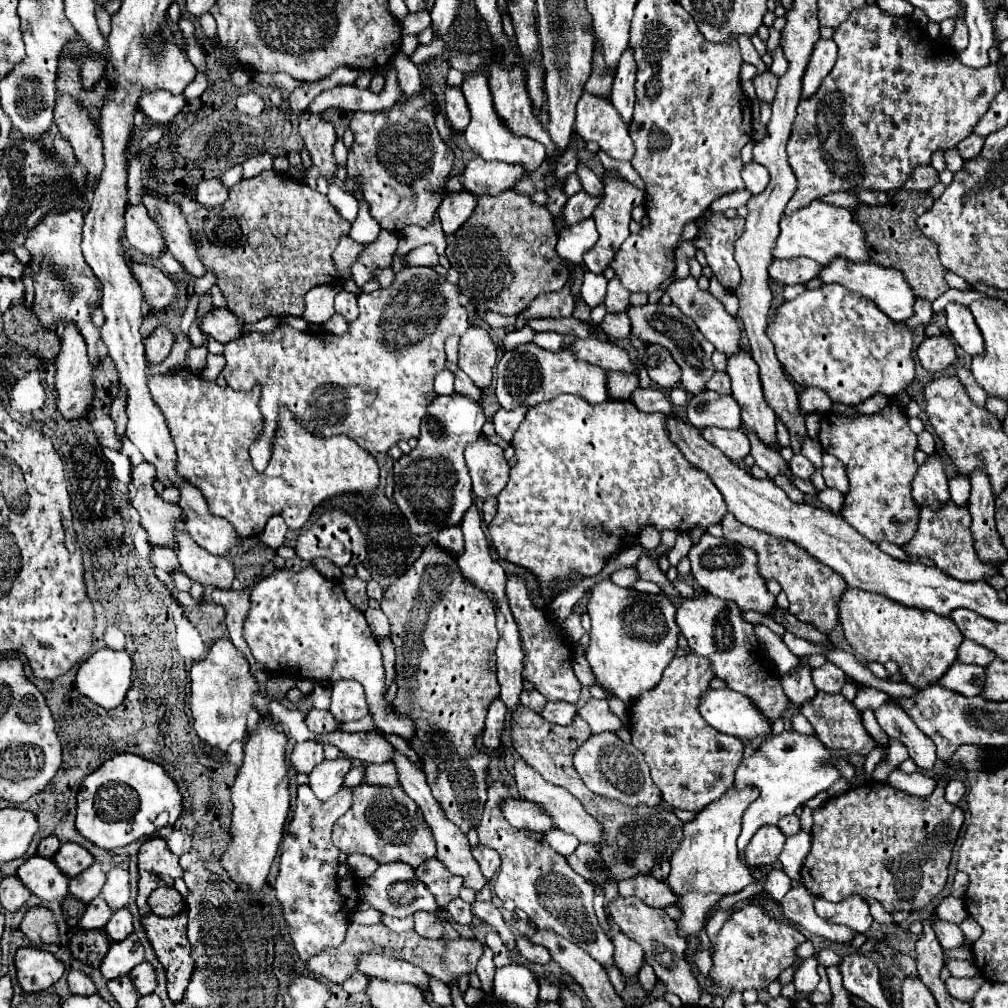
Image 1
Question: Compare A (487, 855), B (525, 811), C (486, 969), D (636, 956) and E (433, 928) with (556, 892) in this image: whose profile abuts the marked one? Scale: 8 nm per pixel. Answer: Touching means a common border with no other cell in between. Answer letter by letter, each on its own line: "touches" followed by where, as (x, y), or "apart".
A: touches (499, 857)
B: touches (517, 827)
C: apart
D: touches (613, 950)
E: apart

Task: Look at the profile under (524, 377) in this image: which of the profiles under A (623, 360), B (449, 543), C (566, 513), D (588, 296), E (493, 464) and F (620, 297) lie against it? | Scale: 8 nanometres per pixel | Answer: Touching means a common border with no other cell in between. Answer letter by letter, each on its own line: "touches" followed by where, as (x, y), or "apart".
A: touches (585, 360)
B: apart
C: touches (570, 393)
D: apart
E: apart
F: apart

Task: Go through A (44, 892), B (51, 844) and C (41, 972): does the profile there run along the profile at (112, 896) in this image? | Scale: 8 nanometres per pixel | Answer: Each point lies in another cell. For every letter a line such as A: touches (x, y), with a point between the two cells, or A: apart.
A: apart
B: apart
C: apart

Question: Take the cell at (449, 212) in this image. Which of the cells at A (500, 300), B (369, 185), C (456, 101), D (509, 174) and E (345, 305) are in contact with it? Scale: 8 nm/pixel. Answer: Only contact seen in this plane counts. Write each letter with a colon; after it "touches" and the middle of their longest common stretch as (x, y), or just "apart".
A: touches (468, 217)
B: touches (438, 207)
C: apart
D: touches (470, 192)
E: apart

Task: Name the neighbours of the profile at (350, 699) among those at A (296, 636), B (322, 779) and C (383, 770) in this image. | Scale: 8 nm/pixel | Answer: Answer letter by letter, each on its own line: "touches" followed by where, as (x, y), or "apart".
A: touches (363, 689)
B: apart
C: apart

